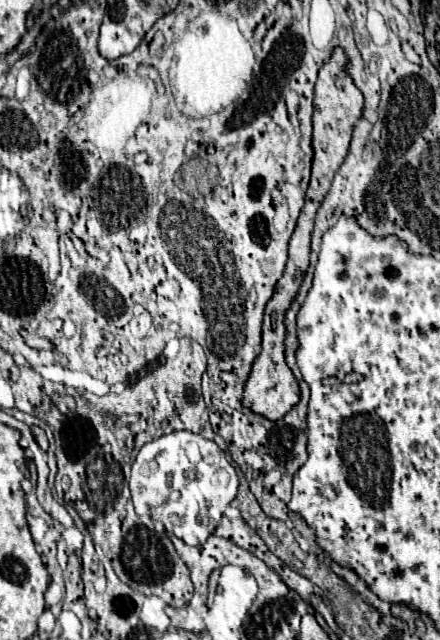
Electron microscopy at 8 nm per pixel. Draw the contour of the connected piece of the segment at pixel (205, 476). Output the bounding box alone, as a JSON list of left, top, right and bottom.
[130,432,238,546]

